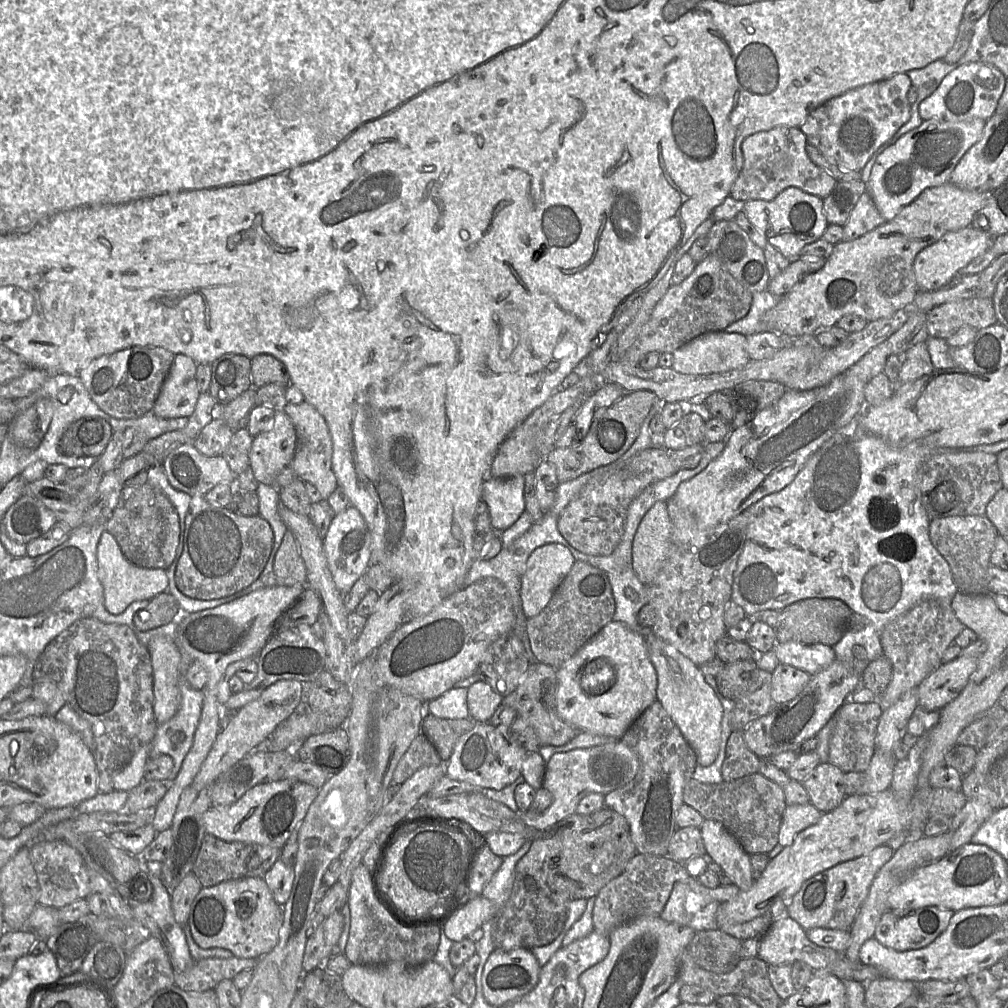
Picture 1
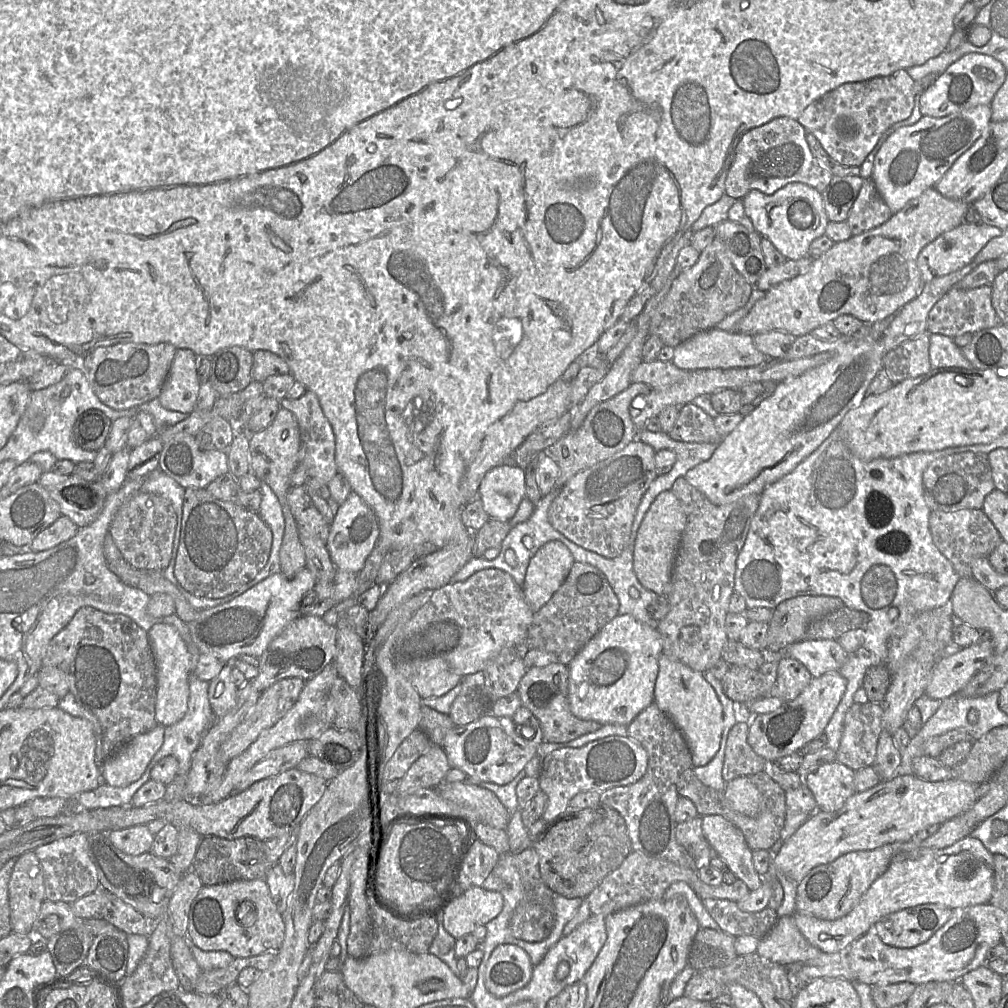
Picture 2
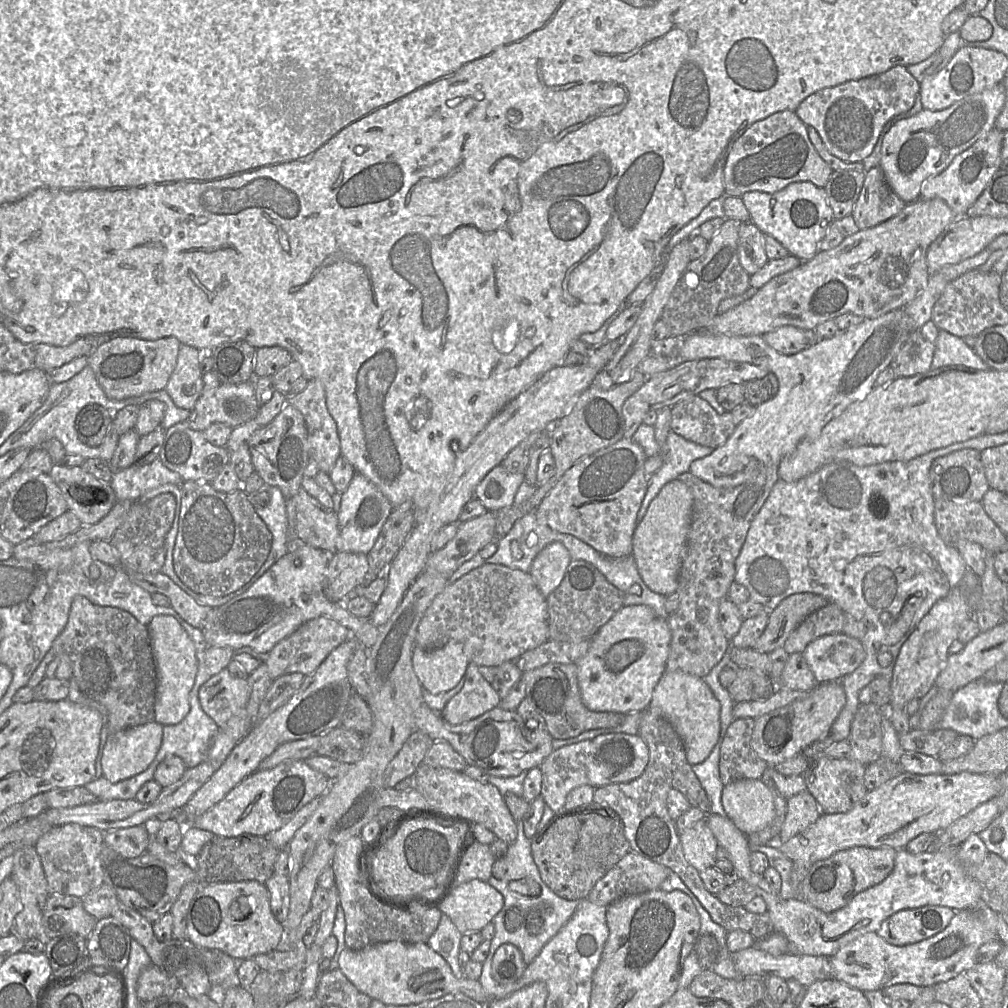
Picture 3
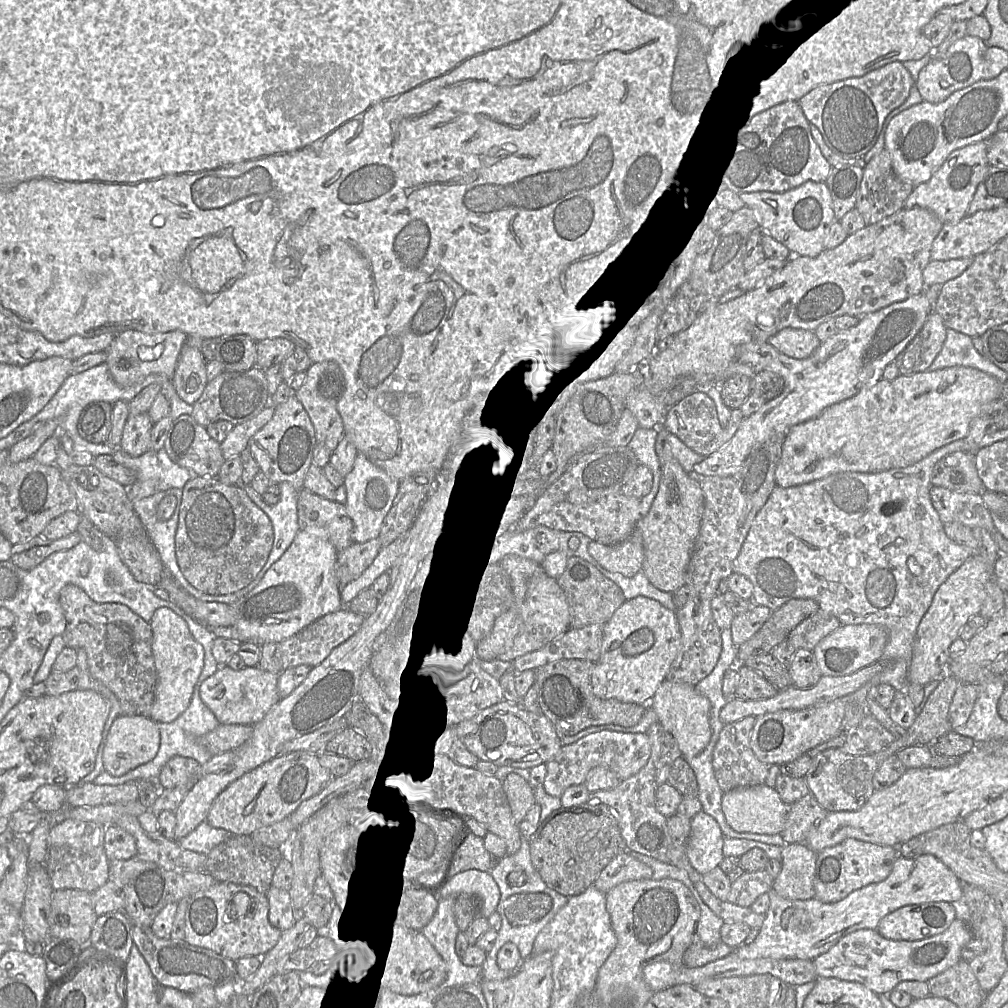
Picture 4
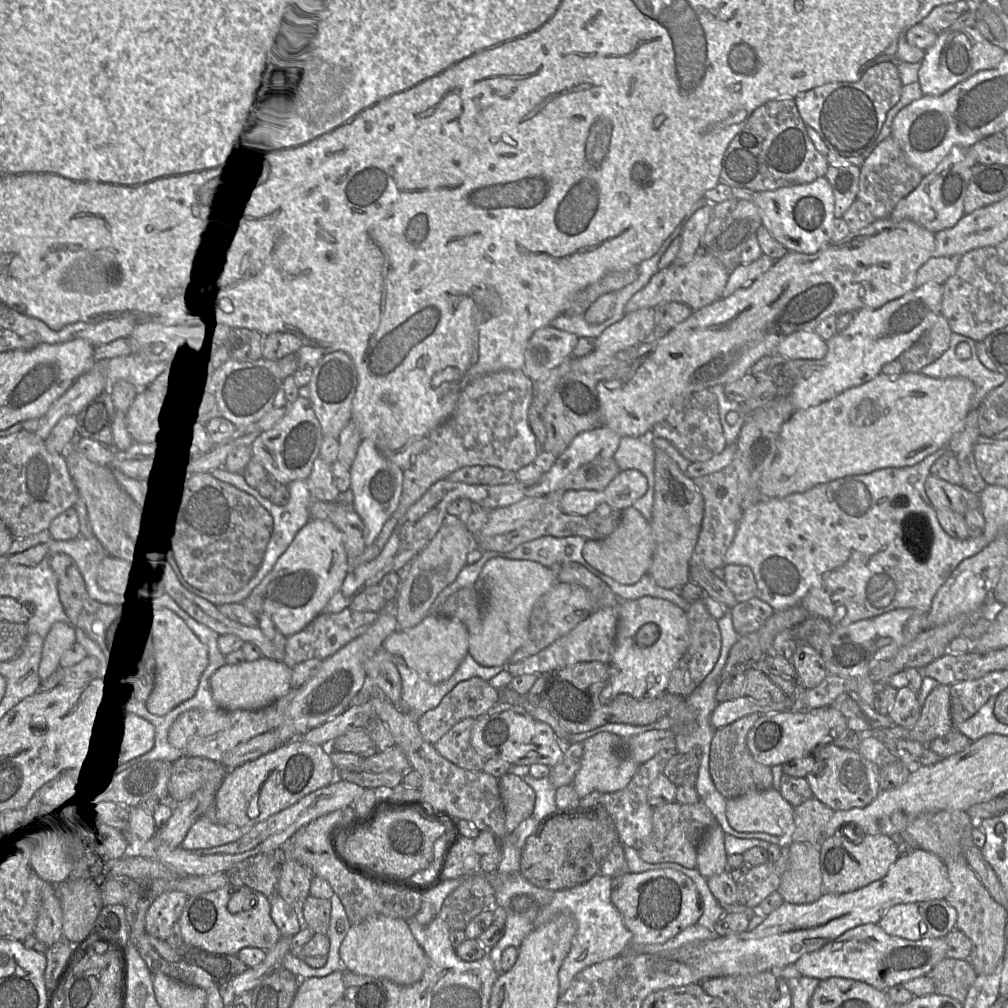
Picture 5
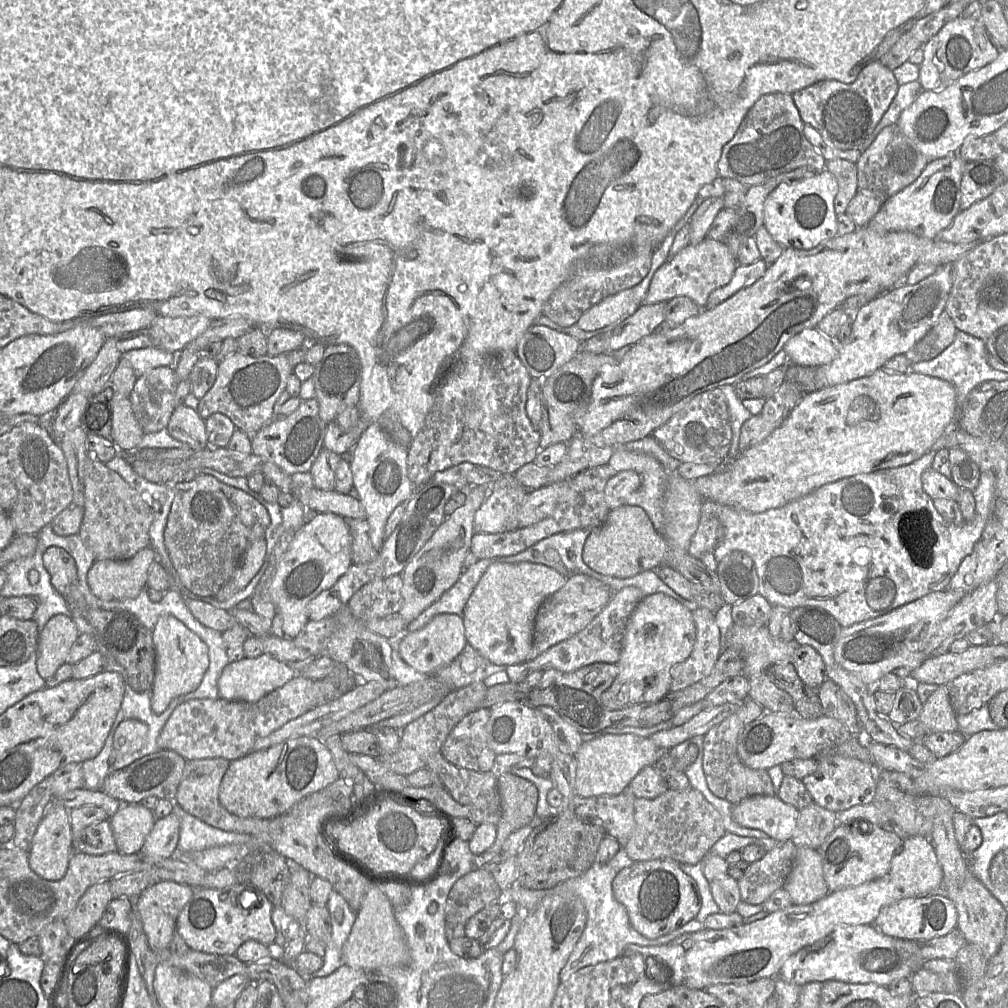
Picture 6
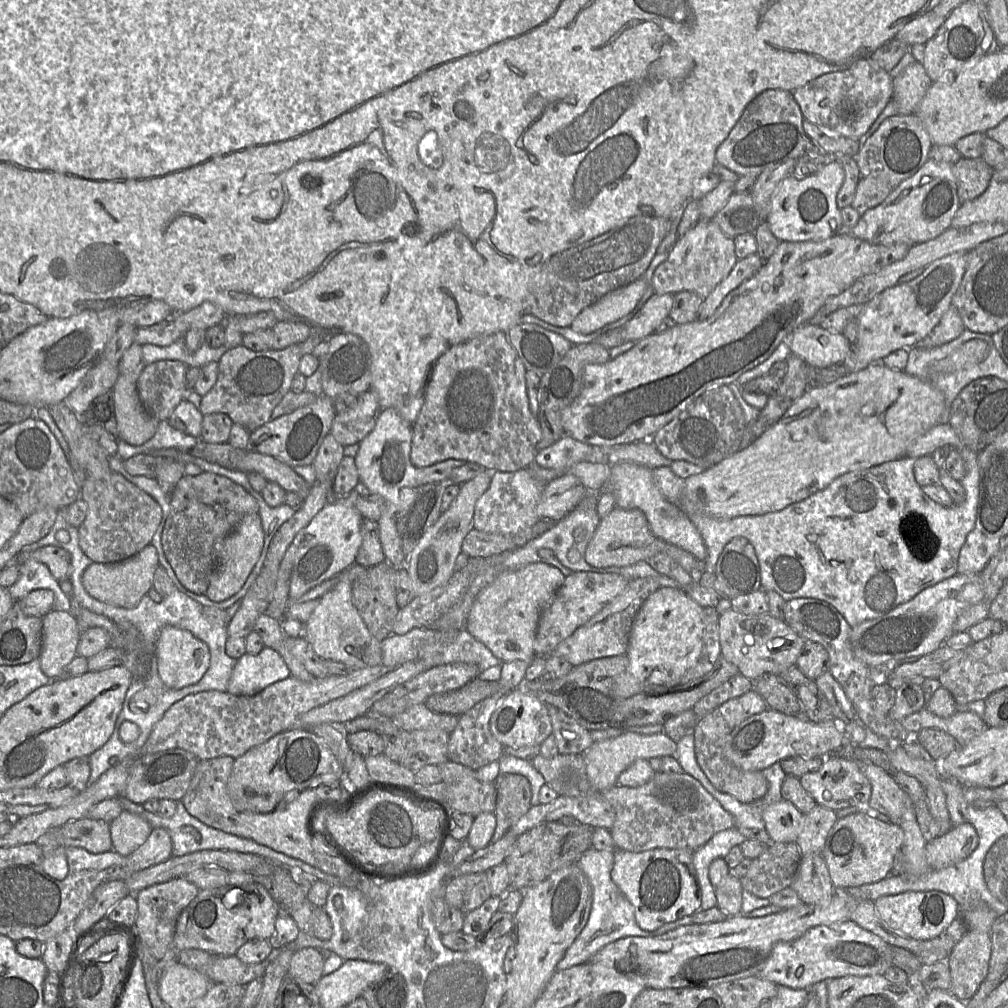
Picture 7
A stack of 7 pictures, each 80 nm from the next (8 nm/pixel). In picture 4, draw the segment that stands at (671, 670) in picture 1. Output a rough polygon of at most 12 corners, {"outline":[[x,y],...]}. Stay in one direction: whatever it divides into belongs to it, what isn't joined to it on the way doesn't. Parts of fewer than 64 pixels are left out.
{"outline":[[665,680],[648,707],[685,759],[709,744],[711,703]]}

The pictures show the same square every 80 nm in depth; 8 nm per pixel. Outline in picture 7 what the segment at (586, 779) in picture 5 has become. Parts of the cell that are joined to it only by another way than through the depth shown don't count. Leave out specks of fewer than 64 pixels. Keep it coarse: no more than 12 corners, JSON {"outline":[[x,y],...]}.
{"outline":[[663,732],[594,741],[582,754],[596,792],[636,760],[675,756]]}

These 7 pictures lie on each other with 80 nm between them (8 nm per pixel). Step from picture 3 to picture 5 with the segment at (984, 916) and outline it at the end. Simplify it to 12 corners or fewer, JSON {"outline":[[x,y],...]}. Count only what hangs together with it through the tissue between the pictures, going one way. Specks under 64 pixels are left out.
{"outline":[[856,926],[795,963],[887,991],[947,958],[945,937]]}

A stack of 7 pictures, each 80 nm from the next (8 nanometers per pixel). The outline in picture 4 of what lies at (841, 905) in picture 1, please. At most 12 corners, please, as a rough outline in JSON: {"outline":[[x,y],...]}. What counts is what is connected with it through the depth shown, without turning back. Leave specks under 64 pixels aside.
{"outline":[[853,838],[817,853],[815,898],[885,880],[898,848]]}

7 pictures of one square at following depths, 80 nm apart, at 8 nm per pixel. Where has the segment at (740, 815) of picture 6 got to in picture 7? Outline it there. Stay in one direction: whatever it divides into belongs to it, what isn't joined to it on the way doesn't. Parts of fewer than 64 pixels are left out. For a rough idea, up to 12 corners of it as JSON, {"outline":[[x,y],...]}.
{"outline":[[783,798],[762,811],[774,843],[796,842],[803,815]]}

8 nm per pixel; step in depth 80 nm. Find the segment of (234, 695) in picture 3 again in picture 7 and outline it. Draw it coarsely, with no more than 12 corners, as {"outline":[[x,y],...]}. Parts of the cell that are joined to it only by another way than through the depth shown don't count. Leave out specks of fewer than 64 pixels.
{"outline":[[265,646],[237,659],[226,691],[250,696],[289,676]]}

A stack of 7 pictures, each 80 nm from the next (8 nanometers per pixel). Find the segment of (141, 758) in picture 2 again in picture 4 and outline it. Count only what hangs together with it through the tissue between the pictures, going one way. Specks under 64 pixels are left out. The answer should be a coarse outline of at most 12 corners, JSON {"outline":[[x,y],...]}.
{"outline":[[120,715],[103,751],[104,770],[122,776],[156,756],[154,720]]}

